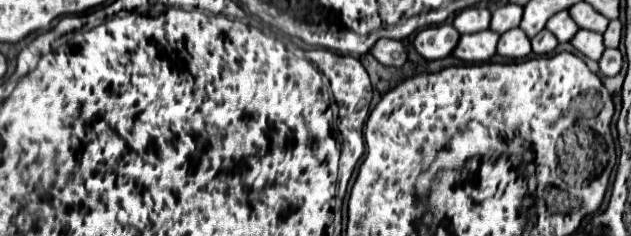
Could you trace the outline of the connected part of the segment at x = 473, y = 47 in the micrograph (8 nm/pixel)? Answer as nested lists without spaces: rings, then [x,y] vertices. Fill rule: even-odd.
[[[492,29],[462,35],[460,45],[454,49],[454,55],[468,63],[484,63],[496,55],[498,39],[500,39],[500,35],[494,33]]]

